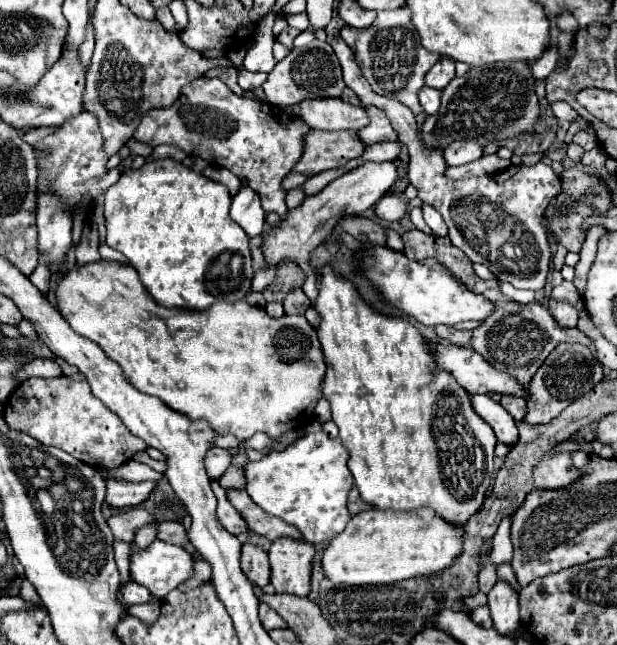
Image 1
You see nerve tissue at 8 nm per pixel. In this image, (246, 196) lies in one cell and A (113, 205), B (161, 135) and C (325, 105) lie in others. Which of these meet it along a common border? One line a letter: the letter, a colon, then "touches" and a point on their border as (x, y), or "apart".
A: touches (235, 220)
B: touches (258, 195)
C: apart

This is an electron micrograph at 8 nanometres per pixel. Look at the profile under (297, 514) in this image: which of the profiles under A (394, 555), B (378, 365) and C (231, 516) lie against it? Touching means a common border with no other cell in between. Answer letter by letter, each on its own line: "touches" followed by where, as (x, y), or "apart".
A: touches (342, 530)
B: touches (347, 460)
C: apart

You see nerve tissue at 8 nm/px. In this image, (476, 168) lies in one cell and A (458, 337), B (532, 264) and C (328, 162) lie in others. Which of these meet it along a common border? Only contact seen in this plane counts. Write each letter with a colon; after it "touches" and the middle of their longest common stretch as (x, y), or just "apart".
A: apart
B: touches (472, 176)
C: apart

